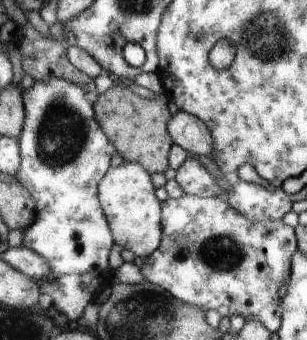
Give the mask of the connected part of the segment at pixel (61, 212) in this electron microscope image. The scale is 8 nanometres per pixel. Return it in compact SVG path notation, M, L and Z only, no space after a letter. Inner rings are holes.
M52 77L47 81L35 82L33 87L23 91L26 118L17 137L21 161L16 176L36 200L36 218L23 231L22 245L49 262L52 275L37 283L43 294L52 297L52 305L71 320L81 317L93 293L99 289L99 277L107 277L111 271L109 253L113 249L114 237L103 213L98 191L101 179L111 167L116 146L96 119L93 99L94 95L85 87L65 78Z

